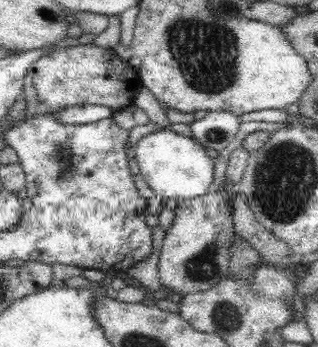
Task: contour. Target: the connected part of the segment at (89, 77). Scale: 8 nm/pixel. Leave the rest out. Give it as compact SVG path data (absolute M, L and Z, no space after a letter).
M82 44L51 50L34 60L27 70L28 81L32 82L40 102L48 106L49 112L100 104L118 110L132 104L143 84L138 70L123 60L113 50L96 44Z

